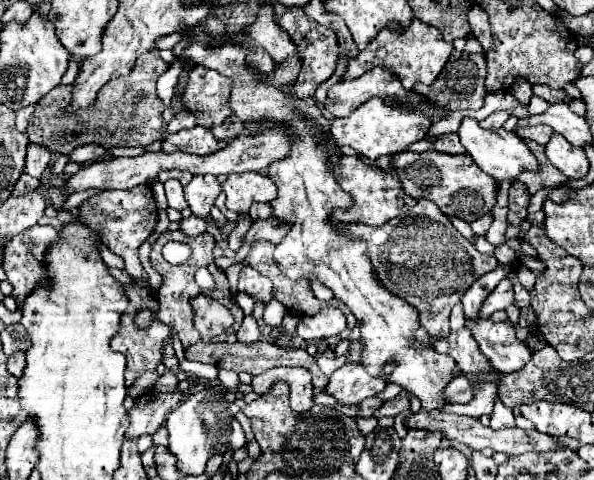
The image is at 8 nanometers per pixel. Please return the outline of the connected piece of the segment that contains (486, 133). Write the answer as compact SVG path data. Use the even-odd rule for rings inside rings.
M464 118L462 124L460 124L460 128L458 128L458 136L460 136L460 142L466 148L466 152L480 166L480 170L484 170L486 174L490 174L498 182L502 182L502 180L514 180L520 174L520 170L524 170L524 168L536 168L538 166L536 158L532 156L532 152L524 144L524 140L516 136L516 132L506 132L504 128L484 130L478 124L478 120Z

